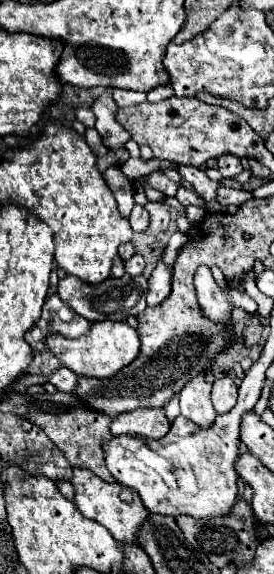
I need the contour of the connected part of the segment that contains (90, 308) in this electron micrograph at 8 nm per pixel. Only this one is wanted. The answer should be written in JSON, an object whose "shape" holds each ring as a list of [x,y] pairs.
{"shape":[[[124,275],[120,279],[108,277],[102,283],[96,285],[88,285],[84,281],[80,281],[78,277],[66,277],[60,279],[58,283],[58,295],[60,299],[70,305],[80,317],[90,319],[90,321],[102,321],[102,319],[110,319],[110,321],[124,321],[126,317],[134,315],[138,317],[144,309],[146,309],[146,295],[148,295],[148,279],[146,277],[132,277],[132,275]]]}

